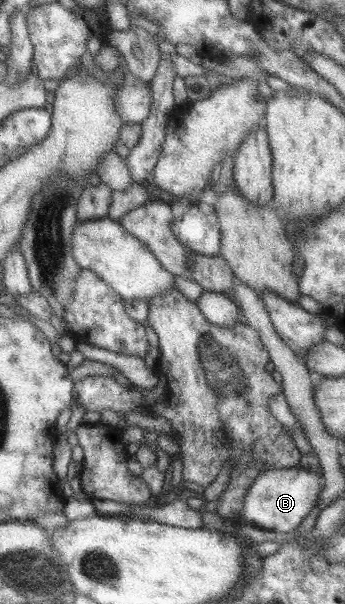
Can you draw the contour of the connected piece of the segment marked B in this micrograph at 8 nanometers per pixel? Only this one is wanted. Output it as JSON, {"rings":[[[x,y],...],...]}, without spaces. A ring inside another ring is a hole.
{"rings":[[[272,468],[262,471],[248,487],[238,518],[265,531],[292,533],[317,505],[321,486],[321,476],[306,468]]]}

